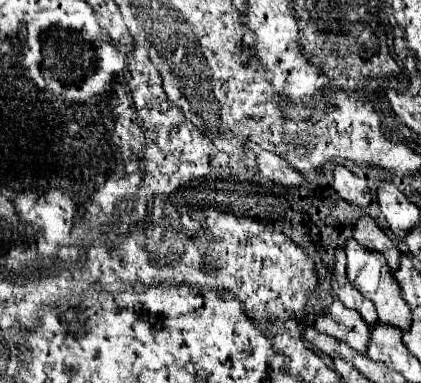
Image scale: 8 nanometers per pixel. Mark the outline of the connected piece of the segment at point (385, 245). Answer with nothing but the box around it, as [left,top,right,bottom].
[353,215,401,271]

